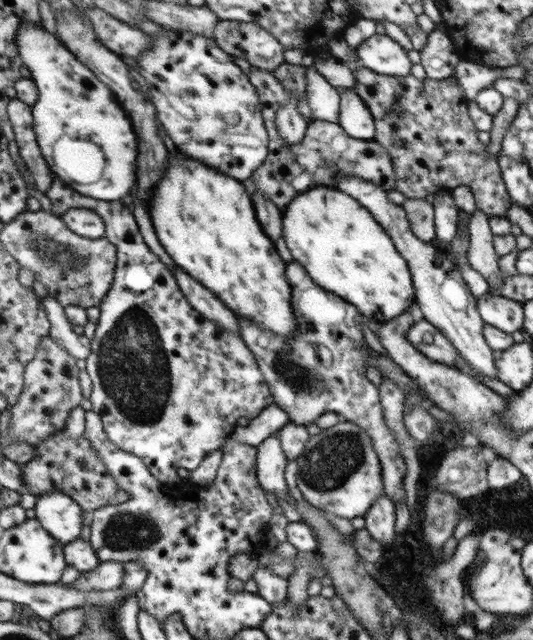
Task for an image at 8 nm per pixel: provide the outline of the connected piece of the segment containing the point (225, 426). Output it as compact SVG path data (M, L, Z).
M53 171L53 175L55 182L45 194L52 200L55 213L65 216L75 207L95 210L106 220L106 238L118 247L114 289L101 306L101 317L92 339L93 353L87 360L86 370L94 384L90 396L93 409L103 415L106 431L113 442L143 458L161 482L177 483L183 468L195 470L211 452L221 449L238 425L235 422L238 418L250 421L274 402L269 385L241 334L217 325L191 306L169 266L147 246L129 204L83 196L63 182L57 172Z

